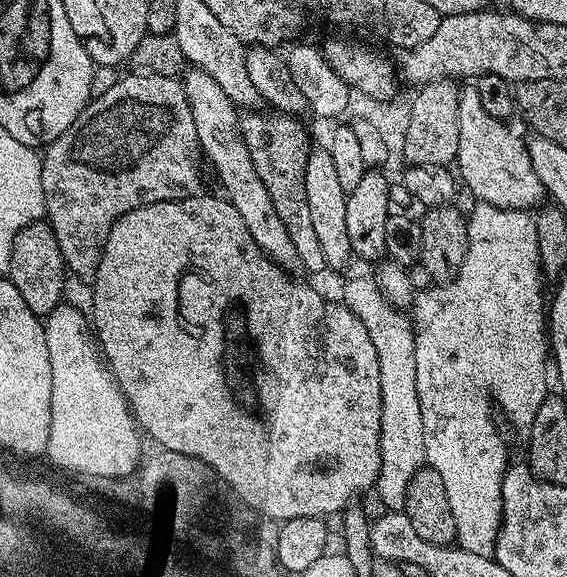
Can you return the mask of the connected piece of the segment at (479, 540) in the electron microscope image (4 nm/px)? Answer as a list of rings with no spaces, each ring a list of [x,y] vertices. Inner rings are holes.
[[[483,203],[473,204],[472,214],[467,214],[466,220],[468,222],[468,249],[464,251],[465,259],[462,267],[458,271],[458,275],[453,277],[451,281],[443,283],[429,284],[429,289],[424,289],[415,294],[410,306],[410,316],[412,319],[412,330],[414,331],[414,379],[418,383],[418,407],[422,407],[422,431],[424,432],[424,455],[427,464],[434,471],[438,471],[438,475],[442,475],[442,483],[446,483],[446,496],[450,499],[450,512],[454,514],[454,527],[456,528],[455,544],[459,548],[471,551],[474,555],[482,555],[483,557],[492,557],[496,552],[496,540],[498,539],[498,531],[502,523],[502,479],[504,473],[507,471],[510,458],[508,458],[508,449],[504,446],[504,441],[500,438],[500,433],[496,430],[496,425],[492,422],[492,397],[496,397],[498,404],[504,408],[504,413],[516,425],[527,427],[534,423],[534,415],[538,415],[538,407],[542,407],[542,399],[547,397],[550,392],[548,386],[548,369],[550,373],[550,334],[546,328],[546,293],[544,297],[544,289],[540,286],[542,282],[542,274],[540,271],[540,256],[538,255],[538,231],[536,230],[536,219],[531,212],[523,209],[503,209],[502,207],[494,207],[493,205],[486,205]]]

